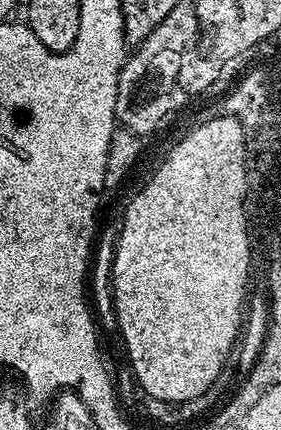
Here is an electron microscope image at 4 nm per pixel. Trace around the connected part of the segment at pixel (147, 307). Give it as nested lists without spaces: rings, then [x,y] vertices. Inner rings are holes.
[[[207,118],[167,153],[166,160],[155,169],[154,176],[143,185],[142,191],[135,193],[134,200],[126,207],[122,232],[118,235],[118,248],[114,251],[114,315],[118,318],[118,331],[122,334],[130,367],[151,399],[169,403],[192,401],[192,397],[200,397],[200,393],[204,393],[204,389],[208,389],[208,385],[212,385],[212,381],[216,381],[216,377],[223,374],[227,366],[223,352],[230,346],[234,327],[237,326],[238,287],[242,279],[240,275],[246,271],[246,235],[242,235],[242,207],[238,207],[238,199],[242,199],[241,135],[234,123],[227,124],[225,120],[214,123]],[[204,163],[209,163],[209,171],[204,169]]]

